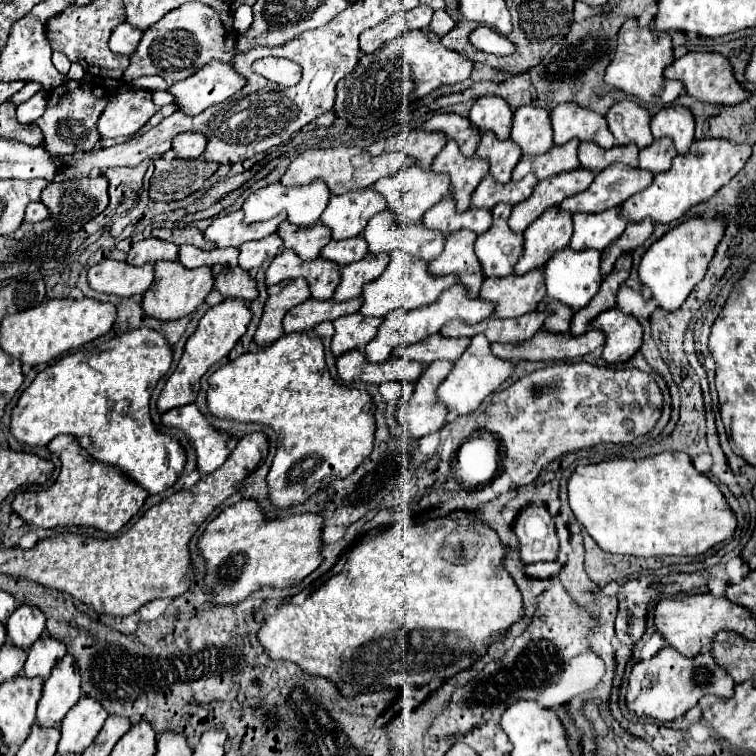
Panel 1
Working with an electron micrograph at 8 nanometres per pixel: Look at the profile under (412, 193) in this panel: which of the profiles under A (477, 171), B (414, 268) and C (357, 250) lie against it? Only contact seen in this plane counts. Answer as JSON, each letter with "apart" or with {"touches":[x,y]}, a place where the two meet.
{"A":{"touches":[446,173]},"B":"apart","C":"apart"}

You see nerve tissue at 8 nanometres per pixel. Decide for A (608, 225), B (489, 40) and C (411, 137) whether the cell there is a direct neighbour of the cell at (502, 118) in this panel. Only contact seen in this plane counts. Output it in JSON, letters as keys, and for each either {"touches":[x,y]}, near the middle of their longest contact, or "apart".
{"A":"apart","B":"apart","C":"apart"}

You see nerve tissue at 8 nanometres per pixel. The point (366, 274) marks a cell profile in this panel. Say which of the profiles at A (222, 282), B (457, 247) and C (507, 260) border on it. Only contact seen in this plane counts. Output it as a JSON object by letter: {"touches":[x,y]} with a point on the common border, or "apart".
{"A":"apart","B":"apart","C":"apart"}

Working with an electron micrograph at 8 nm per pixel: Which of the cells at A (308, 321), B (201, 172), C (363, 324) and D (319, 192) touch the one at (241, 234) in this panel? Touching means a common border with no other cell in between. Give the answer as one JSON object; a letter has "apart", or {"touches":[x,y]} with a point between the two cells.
{"A":"apart","B":"apart","C":"apart","D":{"touches":[262,220]}}

